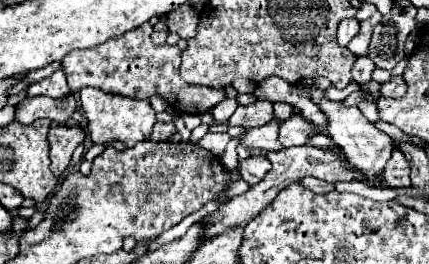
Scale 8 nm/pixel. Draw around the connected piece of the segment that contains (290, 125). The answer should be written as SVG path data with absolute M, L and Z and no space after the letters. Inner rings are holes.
M292 115L290 119L282 121L280 125L280 141L284 147L294 147L294 145L306 145L310 137L318 135L318 127L314 127L312 123L308 123L304 117L300 115Z

